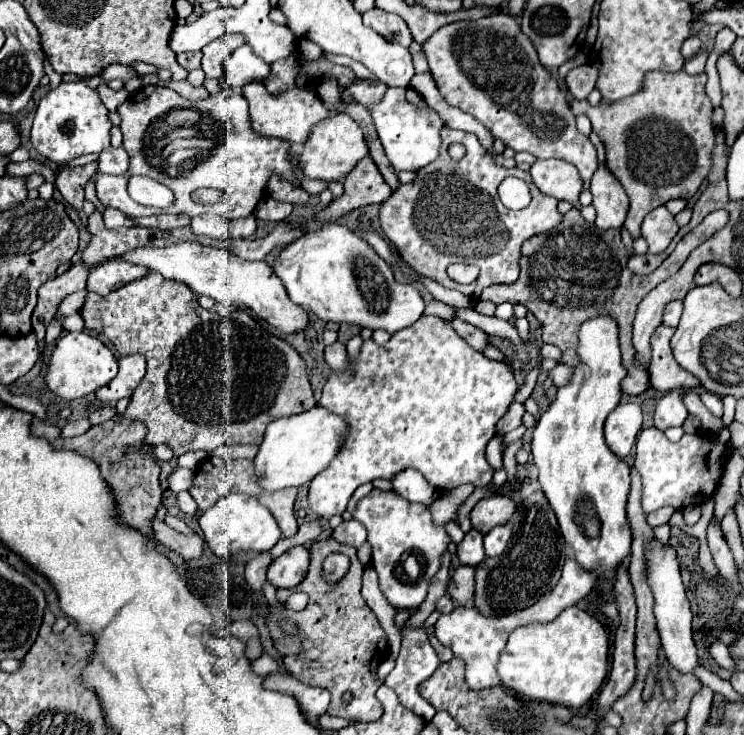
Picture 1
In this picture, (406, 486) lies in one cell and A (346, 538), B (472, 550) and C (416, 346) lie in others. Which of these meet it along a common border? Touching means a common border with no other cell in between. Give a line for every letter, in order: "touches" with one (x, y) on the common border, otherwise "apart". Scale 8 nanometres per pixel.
A: apart
B: apart
C: touches (421, 473)

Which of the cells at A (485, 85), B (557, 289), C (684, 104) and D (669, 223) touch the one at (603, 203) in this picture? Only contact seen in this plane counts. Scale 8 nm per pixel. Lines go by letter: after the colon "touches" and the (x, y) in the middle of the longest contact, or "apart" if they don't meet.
A: touches (594, 172)
B: touches (606, 229)
C: touches (622, 188)
D: apart

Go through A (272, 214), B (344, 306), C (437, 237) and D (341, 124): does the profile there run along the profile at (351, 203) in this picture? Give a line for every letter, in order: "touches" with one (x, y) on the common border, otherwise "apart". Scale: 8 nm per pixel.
A: apart
B: touches (332, 221)
C: touches (387, 198)
D: touches (355, 166)

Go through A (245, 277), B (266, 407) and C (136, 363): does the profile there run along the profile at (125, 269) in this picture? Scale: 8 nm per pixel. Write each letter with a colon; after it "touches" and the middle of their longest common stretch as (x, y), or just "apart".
A: touches (131, 262)
B: touches (118, 287)
C: apart

